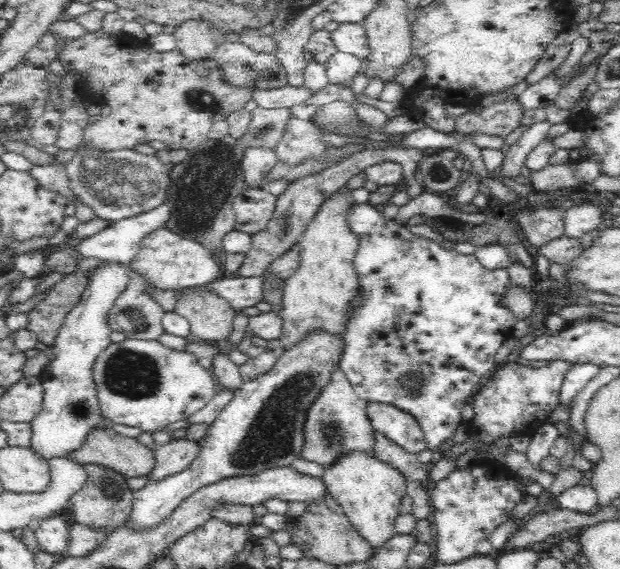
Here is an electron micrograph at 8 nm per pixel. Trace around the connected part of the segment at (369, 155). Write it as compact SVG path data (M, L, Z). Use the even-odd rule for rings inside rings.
M405 148L388 150L365 149L363 152L343 158L341 162L337 162L337 164L333 164L318 173L305 175L293 181L283 194L276 197L275 208L266 227L262 231L250 235L252 245L249 252L244 255L244 262L239 275L242 277L262 277L273 260L277 260L283 253L298 244L302 232L307 224L311 222L325 197L336 191L340 186L345 185L349 178L353 178L359 172L364 172L366 168L377 164L377 162L397 162L401 165L403 167L403 185L407 190L408 200L417 198L425 190L418 180L417 172L418 164L425 158L422 151Z

